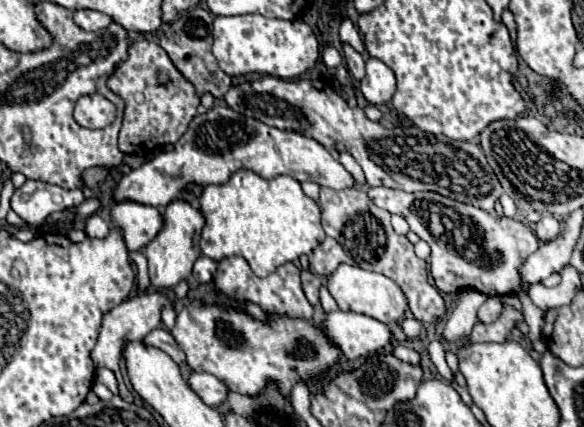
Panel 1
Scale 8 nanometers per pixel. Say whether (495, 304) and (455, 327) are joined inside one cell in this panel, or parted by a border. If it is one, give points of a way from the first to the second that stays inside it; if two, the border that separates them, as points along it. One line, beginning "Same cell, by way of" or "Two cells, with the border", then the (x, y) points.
Two cells, with the border (478, 322), (477, 311), (479, 310), (479, 307), (483, 305), (483, 303), (487, 302), (488, 296)

